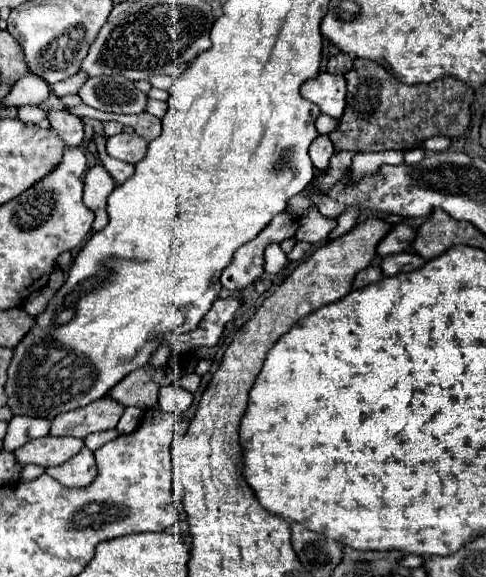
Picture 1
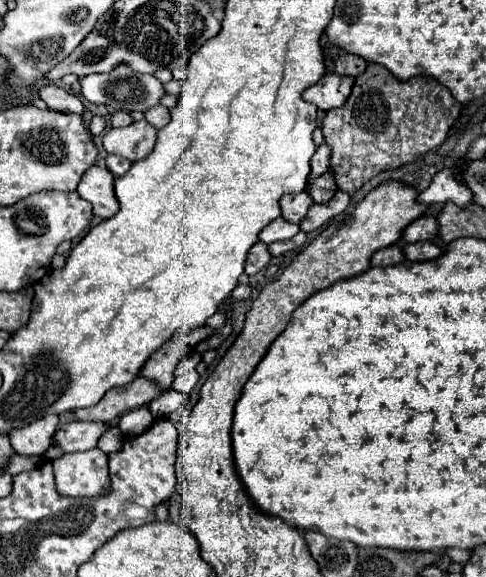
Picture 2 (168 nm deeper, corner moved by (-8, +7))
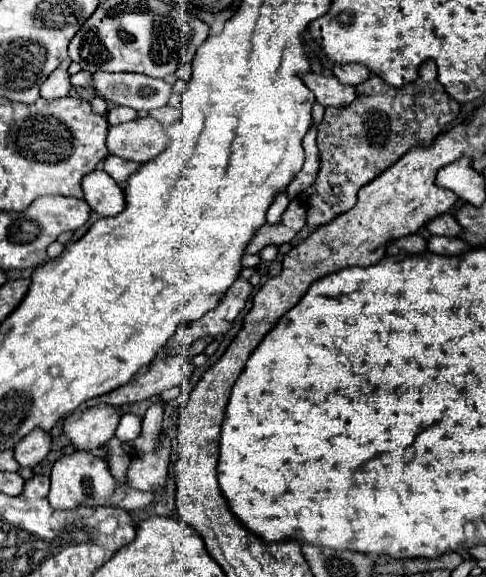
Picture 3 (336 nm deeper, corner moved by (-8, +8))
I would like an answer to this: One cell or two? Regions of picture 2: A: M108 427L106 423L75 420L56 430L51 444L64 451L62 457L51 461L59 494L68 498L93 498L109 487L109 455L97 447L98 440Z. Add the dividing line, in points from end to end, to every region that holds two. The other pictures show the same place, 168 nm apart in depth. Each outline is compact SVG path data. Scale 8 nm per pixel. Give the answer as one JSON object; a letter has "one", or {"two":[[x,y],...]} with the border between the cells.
{"A":{"two":[[96,447],[94,446],[83,451],[66,452],[64,454]]}}

